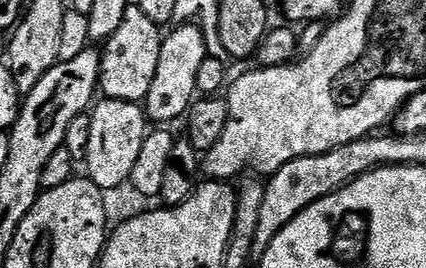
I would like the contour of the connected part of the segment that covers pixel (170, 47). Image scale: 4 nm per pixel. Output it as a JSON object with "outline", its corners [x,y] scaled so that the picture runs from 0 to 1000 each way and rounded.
{"outline":[[[425,90],[411,97],[404,112],[408,116],[399,119],[397,112],[383,142],[364,299],[357,302],[347,362],[333,381],[345,448],[362,466],[399,466],[390,459],[404,455],[406,444],[423,440],[420,448],[425,448],[444,418],[465,340],[460,325],[462,261],[469,257],[472,231],[488,213],[484,146],[477,138],[472,101],[462,90]]]}

